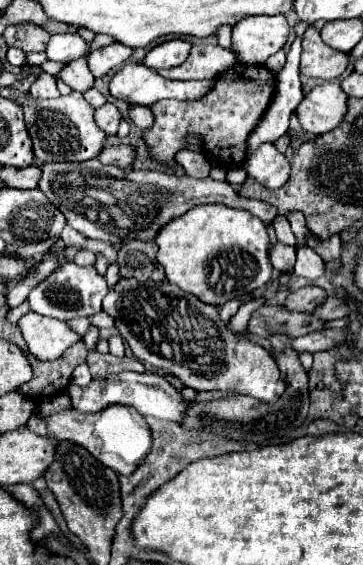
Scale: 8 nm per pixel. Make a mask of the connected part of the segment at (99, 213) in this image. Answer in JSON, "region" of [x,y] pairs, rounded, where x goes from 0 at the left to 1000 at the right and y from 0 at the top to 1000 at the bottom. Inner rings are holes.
{"region":[[[270,280],[220,287],[220,290],[187,290],[187,287],[116,290],[116,315],[105,333],[138,350],[143,361],[154,361],[154,368],[182,382],[187,396],[204,407],[215,407],[237,421],[287,425],[303,432],[325,432],[342,425],[424,425],[441,404],[452,404],[452,396],[501,382],[507,375],[518,375],[518,368],[534,368],[551,361],[623,361],[634,368],[672,368],[694,375],[700,382],[711,382],[722,393],[749,393],[760,382],[760,368],[749,375],[749,361],[716,358],[716,354],[678,354],[656,347],[628,322],[595,322],[584,315],[551,319],[529,312],[485,312],[485,308],[430,304],[430,301],[369,301],[369,297],[342,301],[342,297],[275,290]]]}

